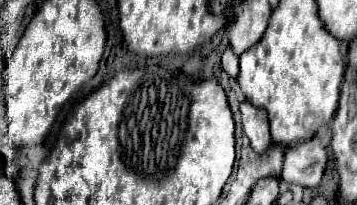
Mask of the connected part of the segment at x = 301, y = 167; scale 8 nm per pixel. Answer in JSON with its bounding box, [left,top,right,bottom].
[280,137,328,189]

